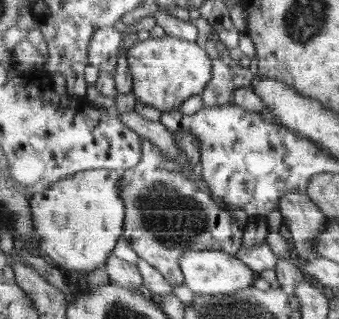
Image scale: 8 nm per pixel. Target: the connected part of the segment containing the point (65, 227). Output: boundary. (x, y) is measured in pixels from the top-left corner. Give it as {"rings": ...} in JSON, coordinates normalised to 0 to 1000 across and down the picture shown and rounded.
{"rings":[[[324,530],[245,533],[91,614],[94,718],[118,803],[153,806],[195,862],[310,834],[366,734],[375,646],[348,589],[351,545]]]}

